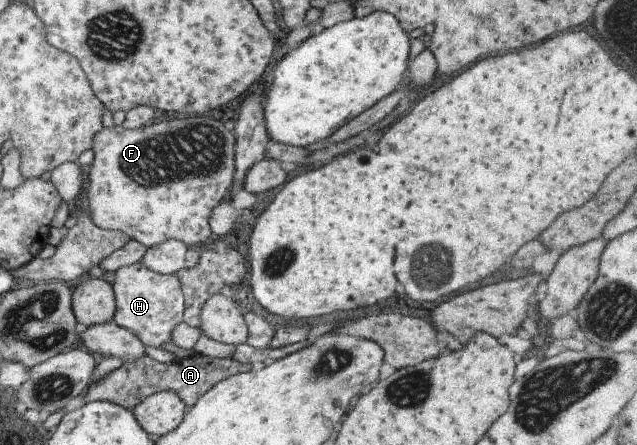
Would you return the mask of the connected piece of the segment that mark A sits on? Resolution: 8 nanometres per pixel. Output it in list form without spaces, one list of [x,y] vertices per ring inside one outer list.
[[[192,351],[179,355],[175,361],[168,364],[158,363],[144,354],[137,361],[122,363],[120,367],[108,372],[99,380],[93,380],[82,395],[85,403],[105,400],[132,410],[143,398],[152,393],[172,391],[182,399],[188,409],[198,400],[199,396],[202,396],[219,380],[246,371],[250,371],[250,363],[209,357]]]

